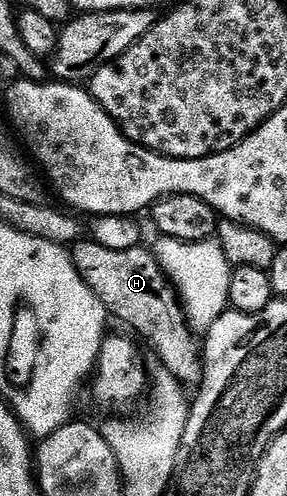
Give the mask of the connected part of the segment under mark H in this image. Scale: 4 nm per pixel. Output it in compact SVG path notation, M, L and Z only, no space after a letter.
M79 239L72 246L72 256L80 279L84 279L96 299L104 303L107 314L135 329L156 353L159 364L177 378L179 384L188 387L200 385L202 356L199 338L197 341L180 298L153 252L146 247L112 251L99 241Z

